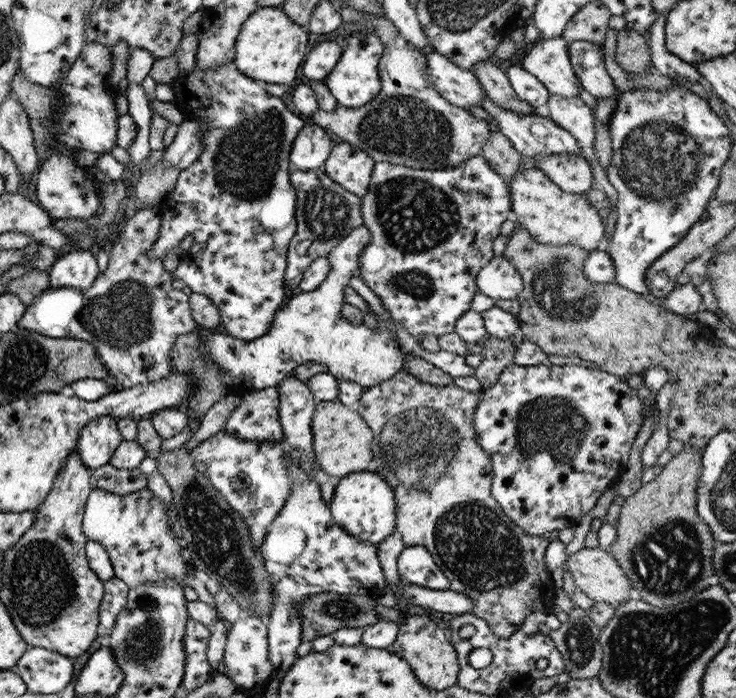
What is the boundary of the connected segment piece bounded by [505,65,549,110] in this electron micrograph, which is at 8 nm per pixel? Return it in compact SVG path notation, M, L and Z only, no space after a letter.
M516 65L505 66L510 84L520 100L536 110L544 110L549 101L548 89L530 72Z

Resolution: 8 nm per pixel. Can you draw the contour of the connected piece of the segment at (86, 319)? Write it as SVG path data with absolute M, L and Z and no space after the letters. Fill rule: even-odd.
M159 207L132 210L126 225L121 231L117 231L108 246L110 256L108 267L99 273L92 286L89 289L72 287L46 289L30 306L27 306L24 317L18 322L17 327L32 330L49 338L89 342L98 351L104 369L126 389L168 376L173 370L171 353L177 339L199 329L199 324L192 318L188 295L184 290L178 291L172 287L172 275L164 269L161 255L157 255L153 248L158 240L162 215Z

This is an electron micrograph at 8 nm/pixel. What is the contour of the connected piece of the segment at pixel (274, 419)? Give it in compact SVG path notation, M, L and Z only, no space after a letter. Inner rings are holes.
M276 387L250 390L226 421L225 431L240 440L283 440L279 421L279 391Z

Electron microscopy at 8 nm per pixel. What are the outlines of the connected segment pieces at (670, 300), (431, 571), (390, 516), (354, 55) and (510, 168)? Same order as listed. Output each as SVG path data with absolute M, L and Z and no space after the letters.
M687 283L680 287L676 286L668 293L664 300L658 299L651 293L644 297L648 302L658 304L661 307L664 306L664 309L679 315L688 316L699 312L703 308L700 292L692 283Z
M424 546L405 547L397 558L397 569L402 580L432 590L446 590L449 580L433 561Z
M372 469L348 473L335 486L330 503L332 518L346 533L378 546L396 531L396 500L392 486Z
M367 32L350 38L348 47L342 51L342 56L338 59L336 67L323 81L332 95L336 97L338 105L348 108L361 107L380 92L382 84L378 72L378 63L380 63L383 52L384 45L376 33Z
M500 131L488 136L480 153L486 157L492 169L506 180L520 172L522 155L514 148L510 139Z

